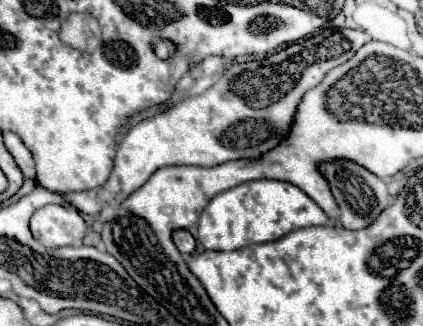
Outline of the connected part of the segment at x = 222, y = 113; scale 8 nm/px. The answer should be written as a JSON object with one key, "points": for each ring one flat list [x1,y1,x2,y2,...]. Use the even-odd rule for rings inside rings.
{"points":[[323,28,323,32,303,40,303,44,291,44,265,60,231,66,227,74,201,96,187,98,163,114,133,126,117,148,115,166,107,184,79,192,79,212,97,214,107,204,125,200,163,166,219,166,229,160,253,160,263,156,289,134,303,94,315,88,331,68,353,58,369,40,371,36,361,30]]}

